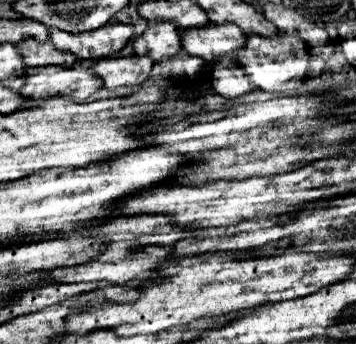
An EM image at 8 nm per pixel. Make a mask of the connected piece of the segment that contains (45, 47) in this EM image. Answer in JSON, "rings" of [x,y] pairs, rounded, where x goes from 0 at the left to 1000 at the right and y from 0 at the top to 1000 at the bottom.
{"rings":[[[90,110],[56,116],[45,128],[62,174],[73,192],[174,192],[174,198],[202,198],[213,192],[219,169],[191,151],[169,151],[146,134],[146,122],[107,122]]]}

